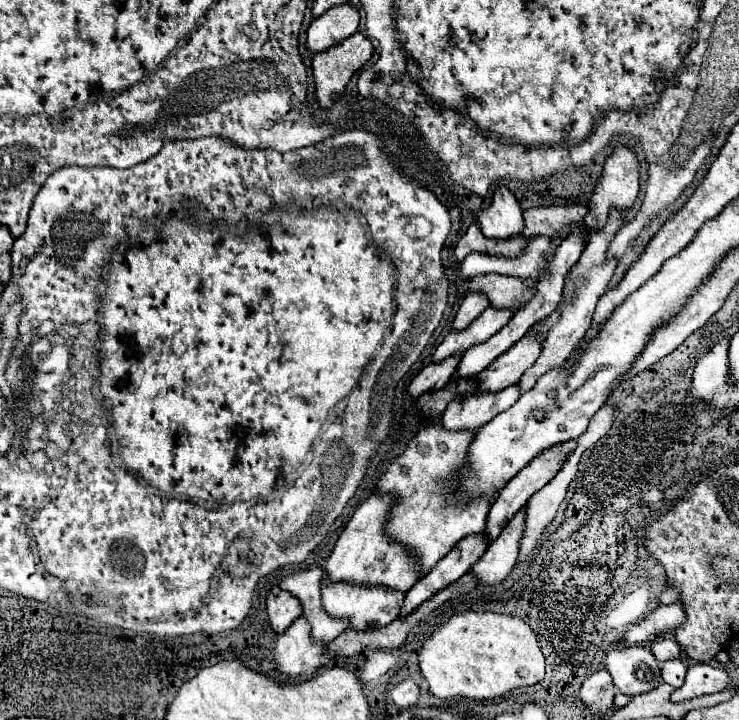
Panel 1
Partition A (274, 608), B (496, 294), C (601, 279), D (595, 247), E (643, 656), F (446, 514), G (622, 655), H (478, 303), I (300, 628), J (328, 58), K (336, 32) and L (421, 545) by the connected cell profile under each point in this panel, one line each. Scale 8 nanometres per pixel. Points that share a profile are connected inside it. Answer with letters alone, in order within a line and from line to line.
A
B
C D
E G
F L
H
I
J
K

